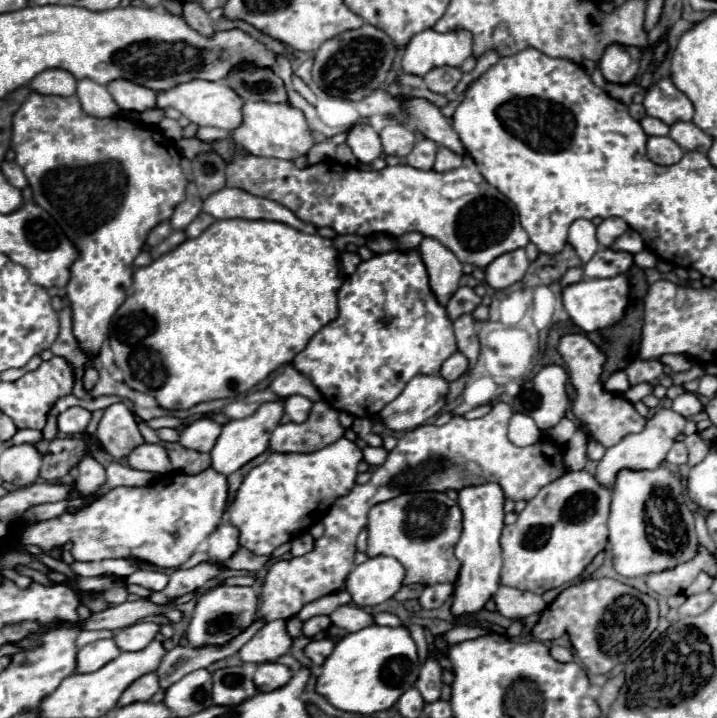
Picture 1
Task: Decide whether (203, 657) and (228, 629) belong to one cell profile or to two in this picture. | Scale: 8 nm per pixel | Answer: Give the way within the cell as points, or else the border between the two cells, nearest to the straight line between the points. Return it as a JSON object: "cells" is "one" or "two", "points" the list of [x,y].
{"cells":"two","points":[[188,645],[195,648],[207,646],[223,648],[234,637],[240,636],[240,633],[248,629],[258,617]]}

